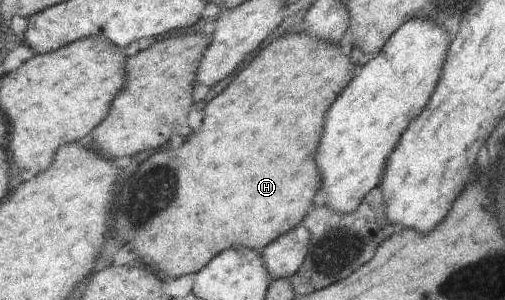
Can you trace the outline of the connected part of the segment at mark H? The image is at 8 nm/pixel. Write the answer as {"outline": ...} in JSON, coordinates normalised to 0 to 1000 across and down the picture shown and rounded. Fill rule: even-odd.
{"outline":[[[602,107],[588,117],[560,113],[529,147],[525,160],[517,160],[485,227],[473,230],[473,243],[453,287],[406,347],[402,367],[410,387],[406,387],[402,427],[390,440],[390,453],[382,453],[378,467],[370,467],[354,493],[335,493],[335,500],[319,500],[319,507],[303,513],[295,533],[287,533],[275,553],[275,567],[263,587],[244,600],[236,647],[228,653],[228,673],[224,673],[224,700],[220,700],[228,793],[236,807],[259,820],[263,840],[271,840],[279,867],[291,870],[291,860],[303,867],[303,880],[287,873],[283,883],[291,893],[299,887],[295,897],[327,933],[331,923],[358,927],[368,913],[390,913],[406,897],[414,873],[422,870],[422,860],[455,830],[495,830],[501,837],[523,830],[527,817],[547,803],[564,773],[594,750],[606,700],[618,693],[618,660],[634,630],[634,570],[628,570],[628,553],[620,547],[620,507],[624,507],[624,487],[632,480],[628,460],[636,440],[640,380],[699,253],[693,247],[697,237],[695,187],[675,177],[665,150],[630,140],[626,130],[604,117]]]}

